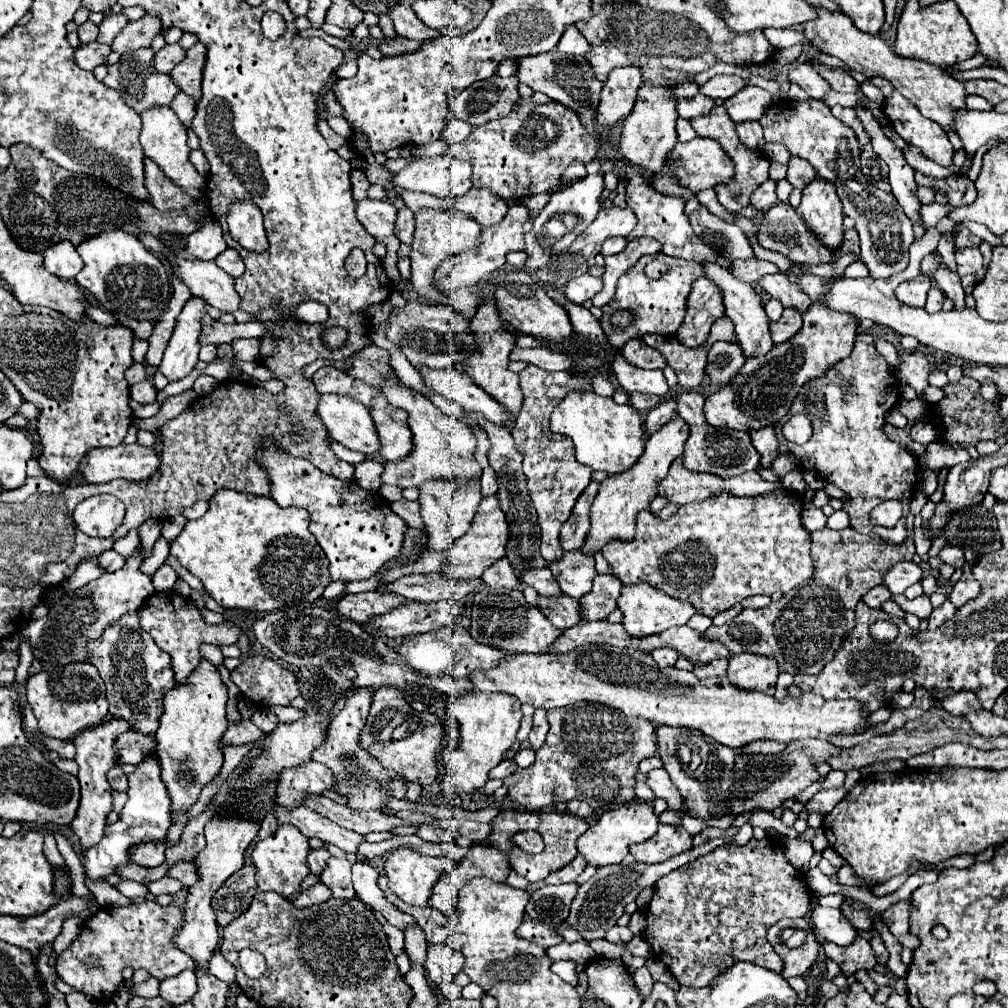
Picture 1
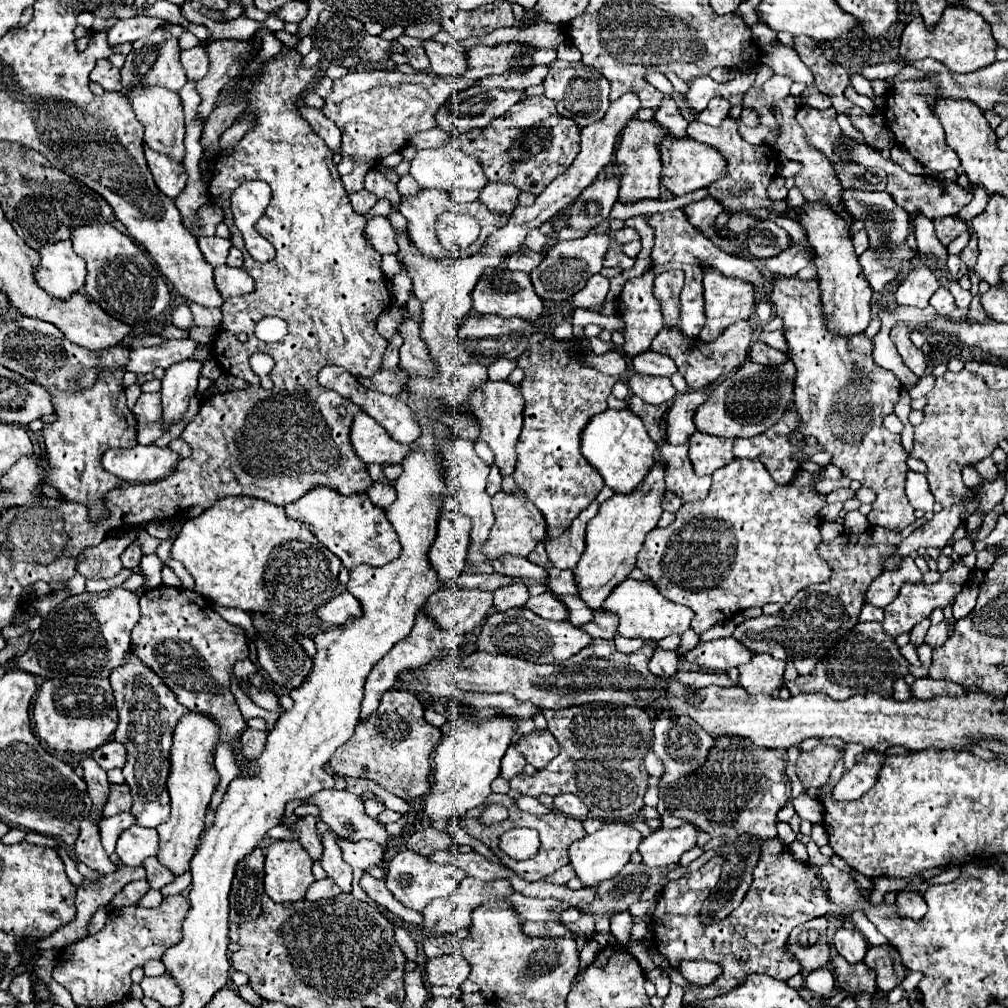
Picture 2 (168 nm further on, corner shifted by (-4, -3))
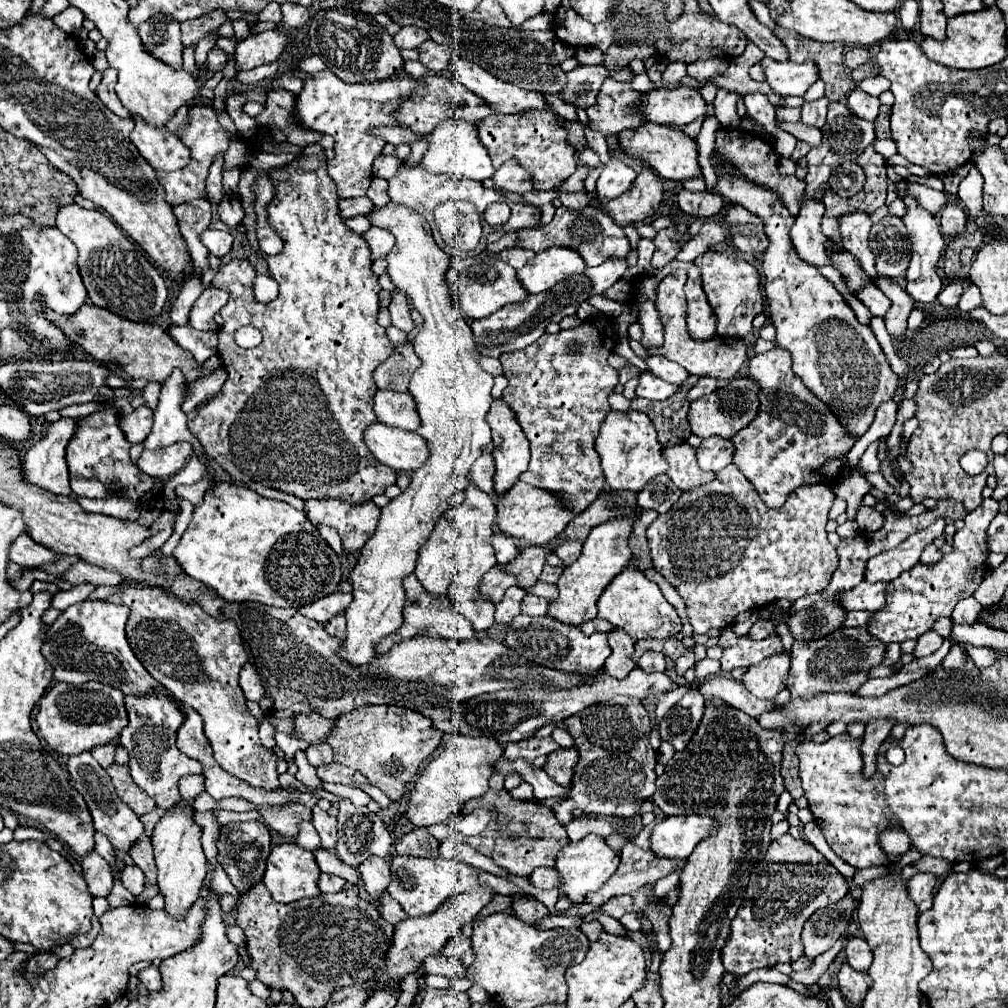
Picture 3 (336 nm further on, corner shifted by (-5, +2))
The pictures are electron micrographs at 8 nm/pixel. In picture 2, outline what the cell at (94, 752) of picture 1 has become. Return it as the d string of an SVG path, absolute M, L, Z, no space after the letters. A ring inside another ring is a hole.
M86 818L80 826L80 836L74 844L76 858L84 862L88 868L100 872L100 874L112 874L116 872L116 866L106 856L102 844L100 844L100 830L94 824L92 818Z

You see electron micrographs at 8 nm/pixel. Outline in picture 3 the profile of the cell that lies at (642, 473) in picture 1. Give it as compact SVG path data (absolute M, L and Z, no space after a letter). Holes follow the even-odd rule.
M631 513L629 517L615 517L613 521L605 521L591 529L589 537L583 543L583 553L579 559L565 567L563 575L559 577L559 597L551 601L551 611L547 615L569 623L569 625L581 625L593 617L597 617L597 601L607 589L607 585L613 581L615 575L619 575L623 569L629 567L629 561L633 559L629 549L629 537L633 533L633 523L639 519L639 513Z

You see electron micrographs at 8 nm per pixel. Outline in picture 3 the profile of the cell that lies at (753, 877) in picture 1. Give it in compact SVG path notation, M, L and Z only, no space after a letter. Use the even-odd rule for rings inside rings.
M785 833L773 839L759 869L751 873L745 905L731 921L731 935L721 951L723 967L733 977L741 977L753 969L775 967L777 963L793 963L803 955L799 939L803 923L827 905L847 895L845 877L805 839L793 839Z

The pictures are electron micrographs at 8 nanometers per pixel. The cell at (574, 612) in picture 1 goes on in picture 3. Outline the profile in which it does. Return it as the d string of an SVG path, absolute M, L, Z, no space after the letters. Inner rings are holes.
M527 593L525 599L521 601L521 613L525 615L547 615L547 609L549 609L549 601L533 593Z

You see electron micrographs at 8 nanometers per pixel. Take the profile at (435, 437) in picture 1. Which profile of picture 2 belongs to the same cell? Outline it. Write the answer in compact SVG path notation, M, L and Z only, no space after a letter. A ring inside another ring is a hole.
M442 440L440 444L440 454L444 458L444 464L448 466L446 474L448 474L448 486L452 488L452 492L458 496L460 512L464 516L468 516L472 520L472 530L470 530L470 548L468 548L468 556L466 562L470 566L482 566L488 558L486 554L482 554L482 546L490 534L490 528L494 524L492 518L492 506L490 506L490 496L486 494L486 478L488 478L488 464L478 458L478 454L474 452L474 444L470 440Z

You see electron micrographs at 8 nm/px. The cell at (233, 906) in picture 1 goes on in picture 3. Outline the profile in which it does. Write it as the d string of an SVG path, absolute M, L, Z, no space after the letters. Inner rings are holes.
M247 821L247 823L229 823L227 833L223 833L221 839L217 839L217 849L219 849L219 863L225 867L227 875L231 877L231 883L235 889L243 895L247 893L255 883L263 879L265 873L265 859L271 851L271 835L267 827L261 821Z

